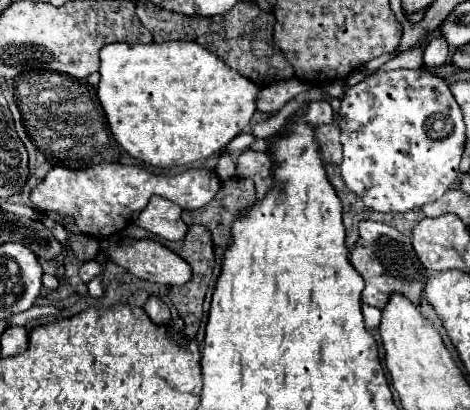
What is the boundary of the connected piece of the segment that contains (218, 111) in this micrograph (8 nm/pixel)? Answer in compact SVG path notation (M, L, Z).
M151 42L151 44L107 44L101 50L99 102L105 110L115 140L133 156L160 168L185 166L195 160L219 154L243 132L255 108L259 88L239 72L227 68L215 54L193 42Z

